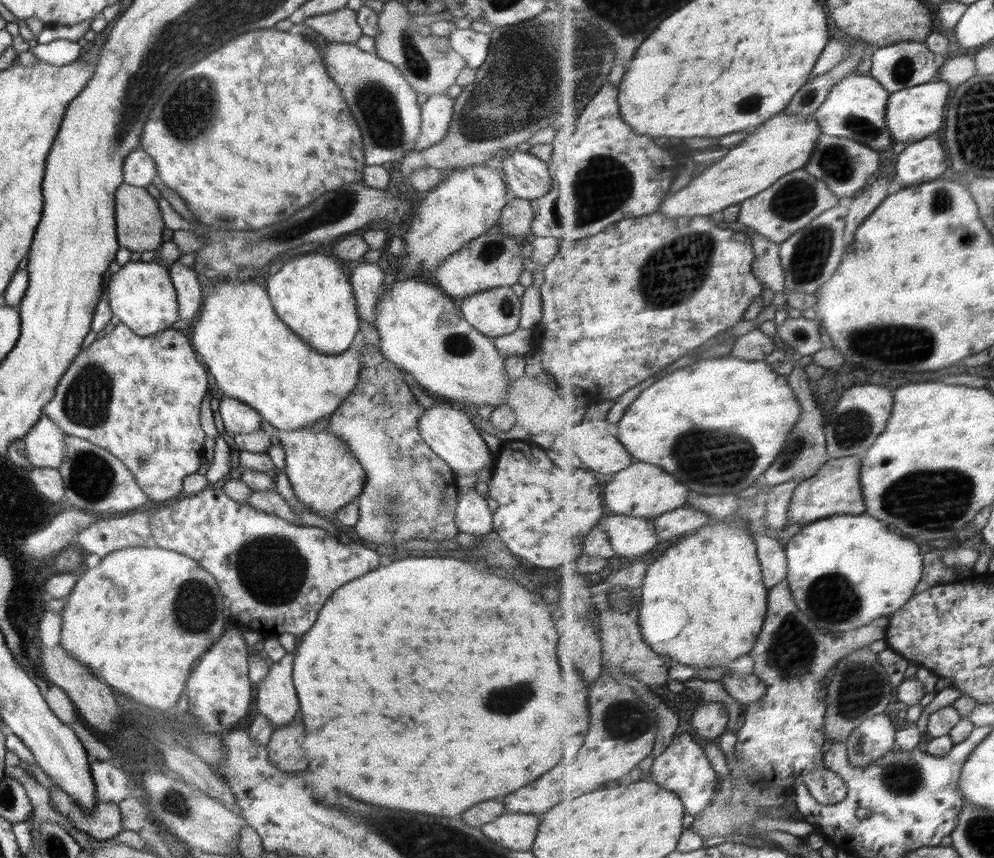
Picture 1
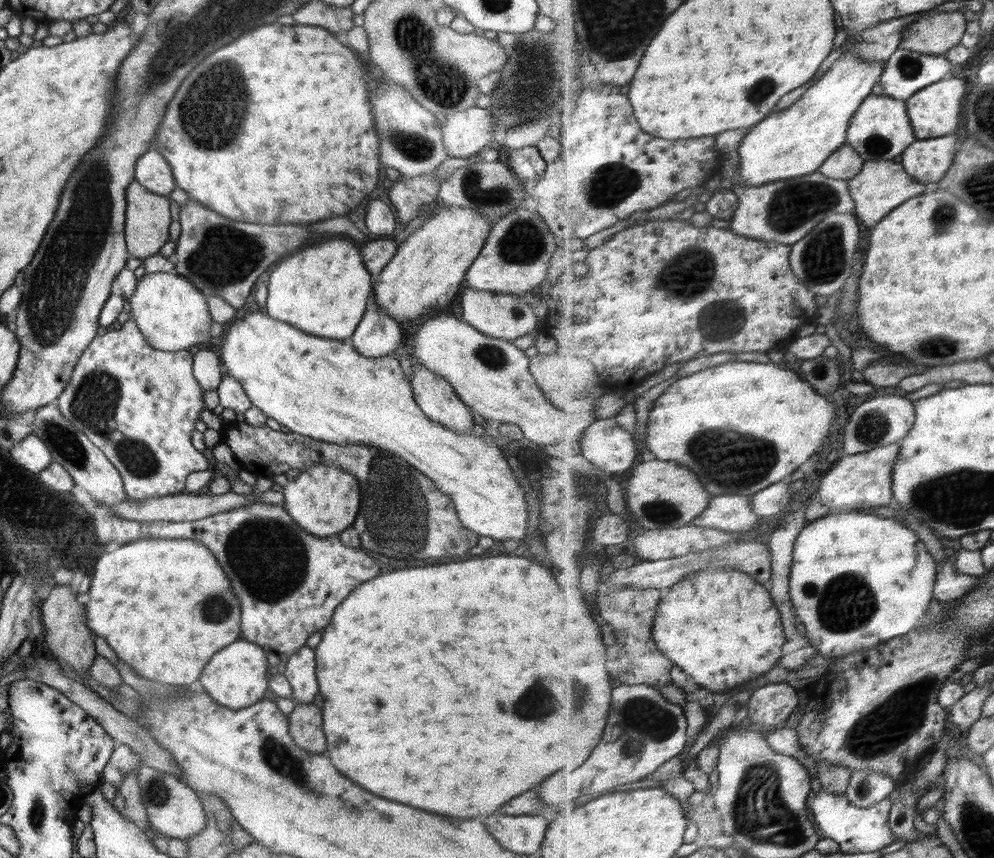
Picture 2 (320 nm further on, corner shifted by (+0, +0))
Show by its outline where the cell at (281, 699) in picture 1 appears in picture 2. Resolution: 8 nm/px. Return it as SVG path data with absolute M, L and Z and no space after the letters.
M307 645L301 646L294 654L289 655L284 676L292 688L292 700L295 704L310 704L318 694L318 682L314 674L314 652Z

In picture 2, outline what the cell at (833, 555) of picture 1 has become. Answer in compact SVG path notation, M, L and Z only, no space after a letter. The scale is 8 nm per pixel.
M831 512L810 522L800 534L795 548L792 576L795 609L807 628L809 644L829 657L848 656L911 634L927 616L935 600L938 582L939 564L919 533L888 516Z

